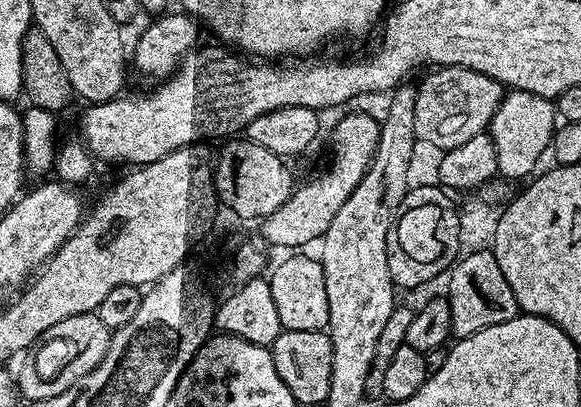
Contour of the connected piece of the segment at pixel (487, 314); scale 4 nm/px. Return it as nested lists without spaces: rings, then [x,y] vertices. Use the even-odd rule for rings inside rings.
[[[493,251],[465,253],[449,269],[449,276],[448,299],[452,306],[452,333],[455,337],[471,336],[488,326],[496,326],[519,316],[516,294],[512,294],[512,286],[508,286],[504,279],[504,273],[500,270]]]

